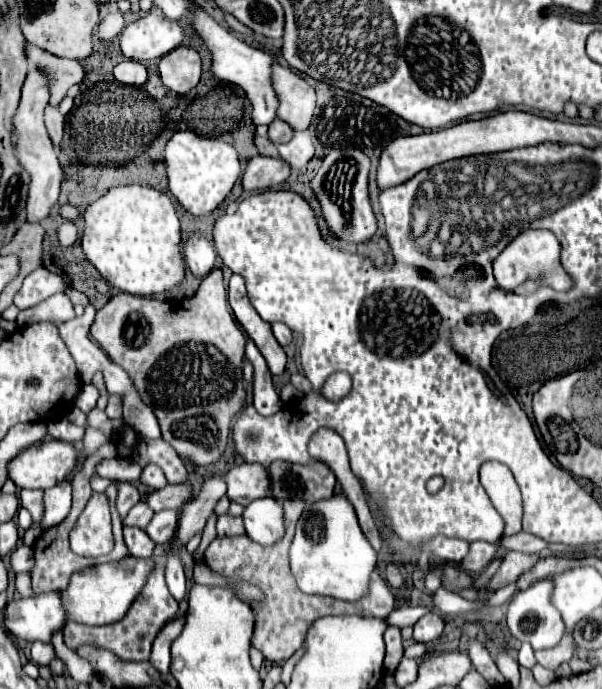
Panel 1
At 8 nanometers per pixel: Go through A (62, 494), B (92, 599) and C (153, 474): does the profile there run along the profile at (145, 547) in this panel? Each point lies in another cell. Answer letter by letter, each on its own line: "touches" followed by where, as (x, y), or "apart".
A: apart
B: touches (140, 557)
C: apart

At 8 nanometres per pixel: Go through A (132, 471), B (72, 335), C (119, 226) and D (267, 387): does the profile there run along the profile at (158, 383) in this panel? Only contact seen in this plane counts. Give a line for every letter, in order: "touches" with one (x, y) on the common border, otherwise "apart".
A: apart
B: touches (94, 340)
C: touches (140, 295)
D: touches (244, 347)

